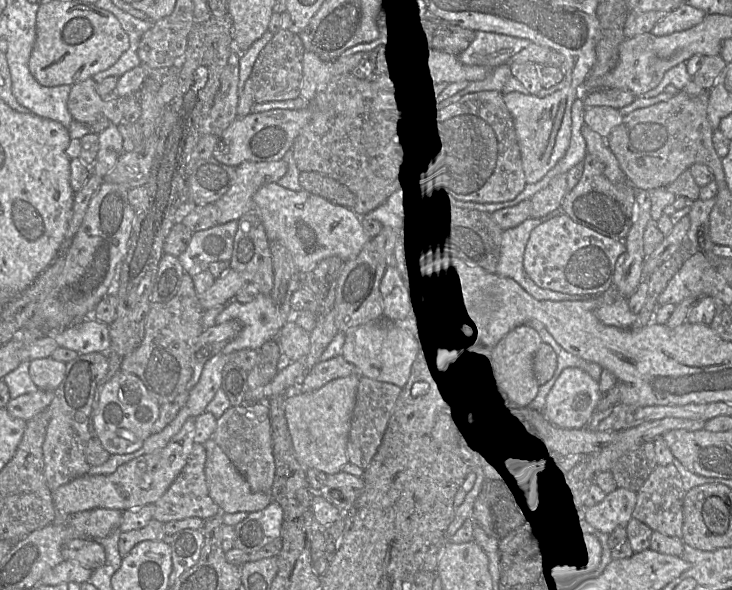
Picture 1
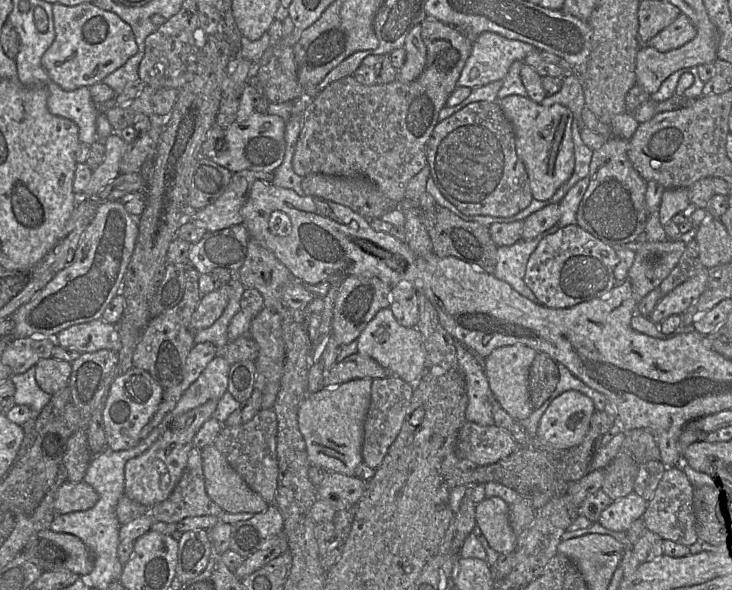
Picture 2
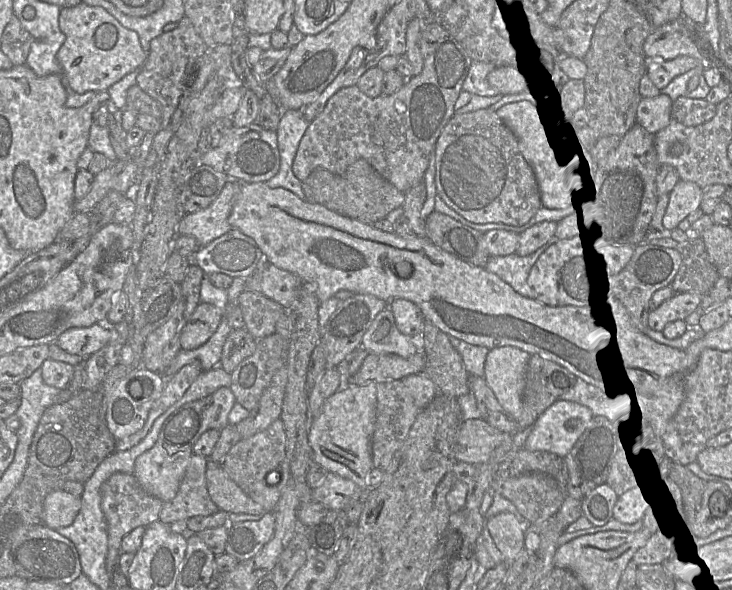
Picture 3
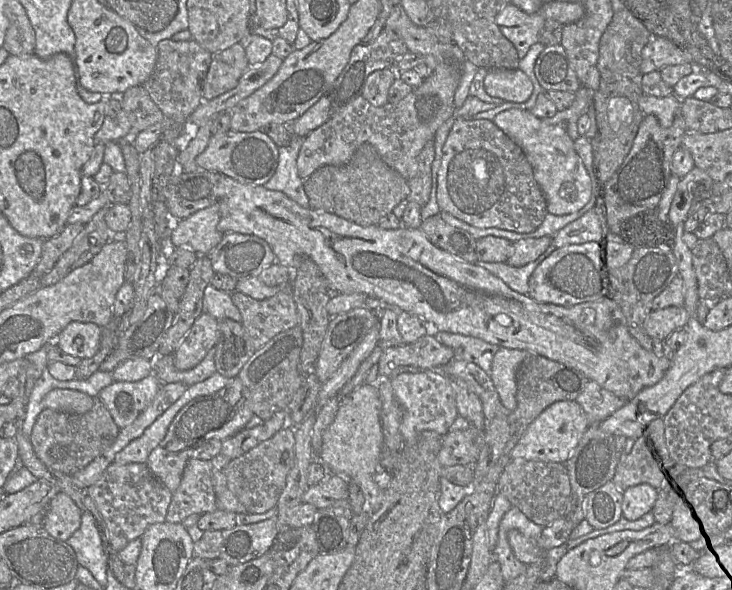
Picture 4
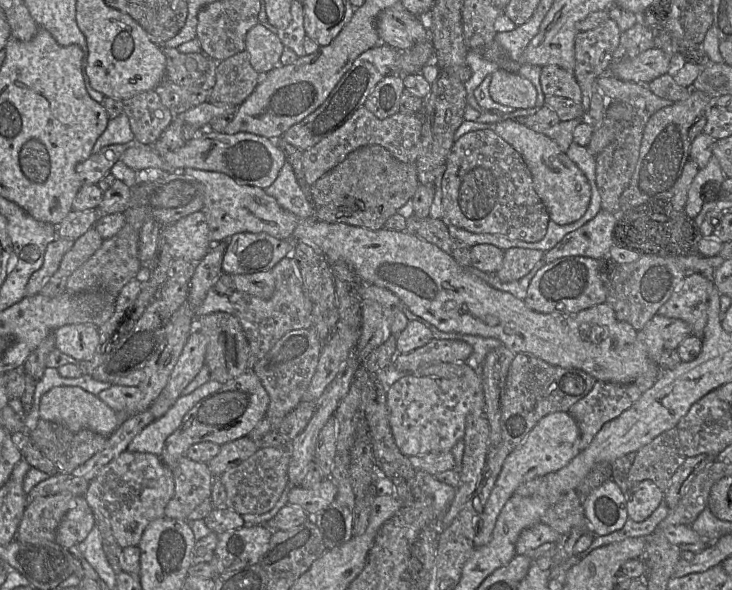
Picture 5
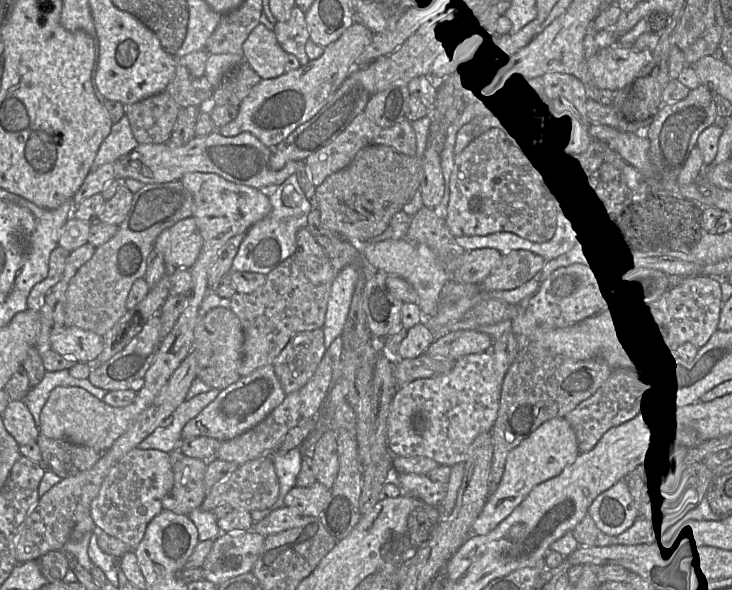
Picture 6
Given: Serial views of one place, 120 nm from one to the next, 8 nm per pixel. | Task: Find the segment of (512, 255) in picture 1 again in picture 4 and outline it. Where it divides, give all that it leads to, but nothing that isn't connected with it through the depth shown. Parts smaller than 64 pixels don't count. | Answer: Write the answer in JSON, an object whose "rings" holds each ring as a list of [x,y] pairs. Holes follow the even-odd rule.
{"rings":[[[551,244],[535,261],[522,267],[513,267],[506,262],[489,263],[479,260],[475,264],[500,278],[513,291],[527,295],[529,289],[528,282],[531,274],[555,249]]]}

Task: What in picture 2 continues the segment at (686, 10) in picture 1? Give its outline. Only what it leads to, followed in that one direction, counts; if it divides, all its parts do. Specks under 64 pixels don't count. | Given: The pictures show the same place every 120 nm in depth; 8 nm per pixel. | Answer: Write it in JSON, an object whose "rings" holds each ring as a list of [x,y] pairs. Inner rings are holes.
{"rings":[[[681,13],[675,21],[651,38],[647,44],[660,52],[667,52],[683,46],[695,35],[695,25],[684,13]]]}

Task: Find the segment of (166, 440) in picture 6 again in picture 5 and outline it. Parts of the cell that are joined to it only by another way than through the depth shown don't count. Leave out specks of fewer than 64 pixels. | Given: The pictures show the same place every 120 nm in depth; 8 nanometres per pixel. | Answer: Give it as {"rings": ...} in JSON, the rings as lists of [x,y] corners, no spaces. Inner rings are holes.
{"rings":[[[210,380],[188,395],[181,395],[161,418],[145,427],[128,445],[128,452],[161,455],[166,439],[180,426],[184,416],[202,399],[222,388],[224,384]]]}

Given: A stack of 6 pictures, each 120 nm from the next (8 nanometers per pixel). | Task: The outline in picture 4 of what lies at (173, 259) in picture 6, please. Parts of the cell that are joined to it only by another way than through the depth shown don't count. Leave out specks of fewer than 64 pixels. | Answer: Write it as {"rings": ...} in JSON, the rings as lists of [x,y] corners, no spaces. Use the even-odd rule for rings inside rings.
{"rings":[[[217,202],[187,218],[175,221],[170,236],[170,248],[186,247],[199,256],[207,256],[224,236],[217,229],[219,221],[220,206]]]}

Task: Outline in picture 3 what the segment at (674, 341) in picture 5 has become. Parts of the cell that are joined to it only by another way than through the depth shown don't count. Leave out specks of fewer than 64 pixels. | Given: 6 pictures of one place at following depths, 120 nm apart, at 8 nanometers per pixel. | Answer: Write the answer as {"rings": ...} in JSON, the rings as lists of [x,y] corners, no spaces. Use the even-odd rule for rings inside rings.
{"rings":[[[675,293],[655,311],[649,313],[649,327],[654,331],[662,332],[668,324],[676,320],[685,321],[689,315],[699,308],[701,299],[702,296],[697,293]]]}

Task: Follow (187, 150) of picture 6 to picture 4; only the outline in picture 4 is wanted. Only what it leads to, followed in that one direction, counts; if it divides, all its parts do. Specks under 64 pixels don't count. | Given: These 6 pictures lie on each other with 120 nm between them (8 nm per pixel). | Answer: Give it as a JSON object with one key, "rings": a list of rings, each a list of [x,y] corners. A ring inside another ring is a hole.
{"rings":[[[263,131],[234,132],[211,136],[205,150],[195,158],[204,170],[218,172],[240,183],[263,186],[273,176],[278,165],[278,147]]]}

